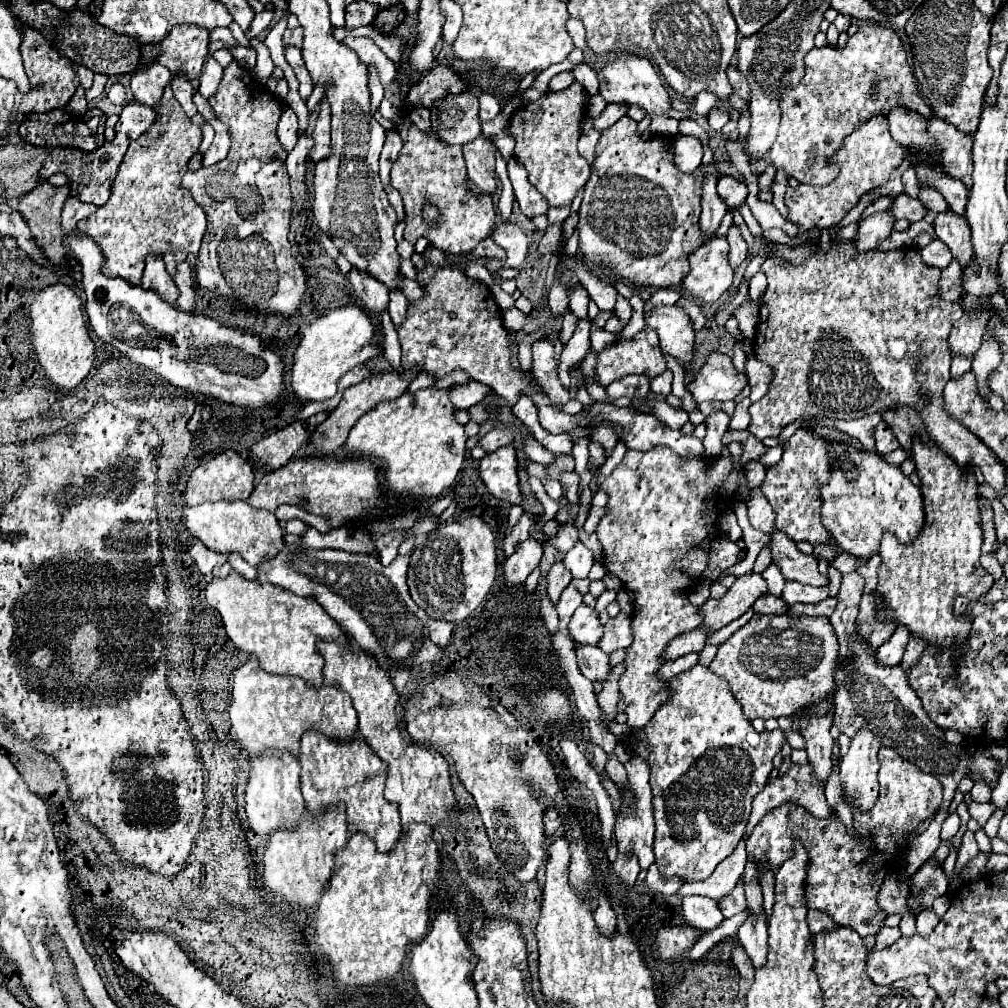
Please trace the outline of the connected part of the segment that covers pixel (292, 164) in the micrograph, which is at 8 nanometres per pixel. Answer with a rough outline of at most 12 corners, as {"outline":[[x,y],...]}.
{"outline":[[301,136],[285,164],[291,180],[305,180],[311,136]]}

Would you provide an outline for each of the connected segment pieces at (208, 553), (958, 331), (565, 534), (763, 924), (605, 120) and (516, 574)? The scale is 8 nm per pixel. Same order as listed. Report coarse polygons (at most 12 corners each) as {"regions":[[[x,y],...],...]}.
{"regions":[[[193,542],[191,552],[201,574],[211,574],[229,554],[209,550]],[[963,316],[953,324],[949,346],[953,354],[973,358],[981,346],[985,320]],[[579,506],[575,523],[562,525],[549,539],[561,552],[567,553],[579,540],[591,506]],[[749,914],[737,930],[739,944],[759,968],[767,954],[767,918]],[[607,104],[593,118],[593,128],[599,132],[613,126],[625,116],[627,104]],[[529,536],[503,566],[509,584],[523,584],[543,556]]]}

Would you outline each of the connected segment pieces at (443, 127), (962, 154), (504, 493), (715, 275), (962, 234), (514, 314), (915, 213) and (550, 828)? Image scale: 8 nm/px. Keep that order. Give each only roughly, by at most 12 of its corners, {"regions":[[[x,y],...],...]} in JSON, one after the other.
{"regions":[[[449,94],[431,106],[431,128],[449,146],[481,136],[479,100]],[[929,122],[939,168],[971,188],[971,136]],[[511,444],[481,458],[495,498],[523,504]],[[725,236],[689,254],[683,294],[721,300],[733,284]],[[943,212],[937,238],[965,270],[973,264],[971,228],[963,216]],[[513,308],[503,312],[505,328],[519,332],[523,314]],[[901,194],[889,212],[895,220],[923,220],[927,208],[919,198]],[[555,810],[544,816],[545,835],[550,837],[562,826]]]}

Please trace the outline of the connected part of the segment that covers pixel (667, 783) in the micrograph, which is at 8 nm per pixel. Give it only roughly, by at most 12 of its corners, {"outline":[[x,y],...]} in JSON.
{"outline":[[697,664],[627,746],[651,766],[655,864],[709,878],[781,730]]}

